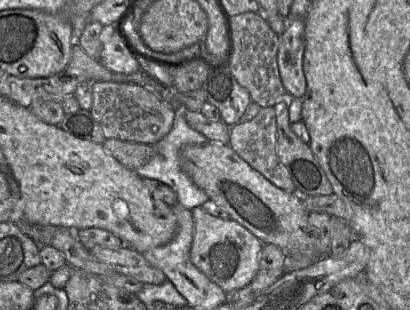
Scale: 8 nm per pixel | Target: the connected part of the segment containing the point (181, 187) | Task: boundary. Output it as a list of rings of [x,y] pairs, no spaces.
[[[177,105],[174,121],[171,130],[161,140],[155,143],[155,155],[143,166],[136,169],[141,178],[149,178],[162,182],[171,187],[178,197],[178,202],[188,210],[201,207],[209,197],[200,189],[190,177],[182,170],[180,163],[180,151],[186,145],[205,144],[209,140],[200,132],[192,129],[186,119],[187,109],[182,105]]]

